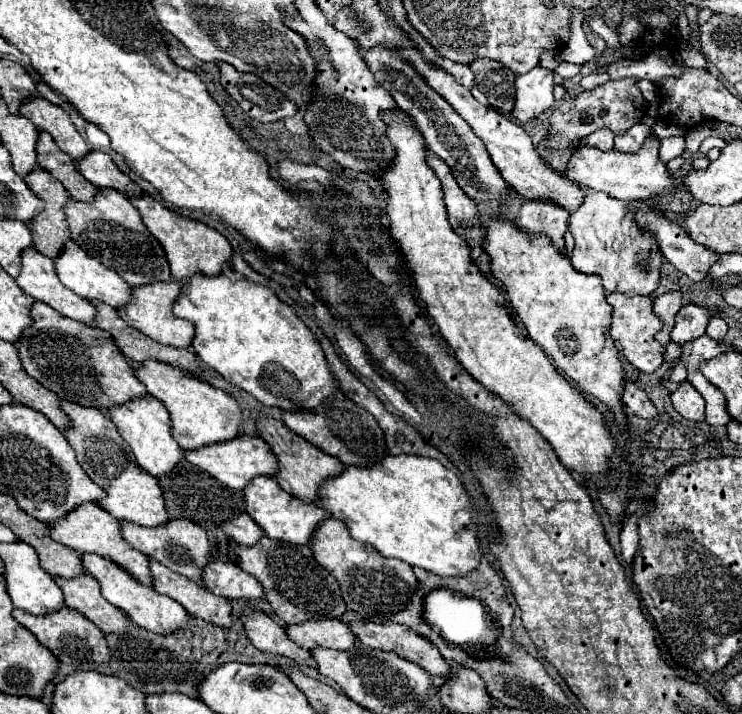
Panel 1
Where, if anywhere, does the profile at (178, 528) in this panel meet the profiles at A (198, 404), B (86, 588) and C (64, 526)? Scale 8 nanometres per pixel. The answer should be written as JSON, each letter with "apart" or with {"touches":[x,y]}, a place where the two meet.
{"A":"apart","B":"apart","C":{"touches":[129,543]}}

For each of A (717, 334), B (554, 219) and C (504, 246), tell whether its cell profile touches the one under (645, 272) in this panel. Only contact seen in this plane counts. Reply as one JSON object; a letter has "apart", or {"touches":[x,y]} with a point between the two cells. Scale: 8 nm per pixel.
{"A":"apart","B":{"touches":[567,221]},"C":{"touches":[587,273]}}

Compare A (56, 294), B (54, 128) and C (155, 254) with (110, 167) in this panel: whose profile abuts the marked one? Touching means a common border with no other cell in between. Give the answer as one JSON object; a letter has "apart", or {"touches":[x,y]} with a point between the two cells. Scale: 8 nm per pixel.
{"A":"apart","B":{"touches":[83,156]},"C":{"touches":[117,190]}}

